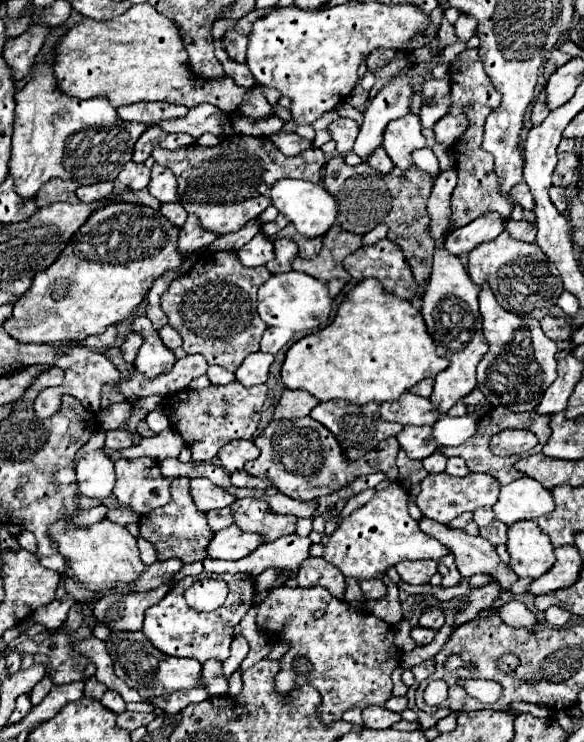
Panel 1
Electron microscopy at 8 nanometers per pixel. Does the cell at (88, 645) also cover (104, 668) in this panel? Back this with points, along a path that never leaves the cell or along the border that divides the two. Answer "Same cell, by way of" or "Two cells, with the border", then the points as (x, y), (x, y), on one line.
Same cell, by way of (96, 656)

